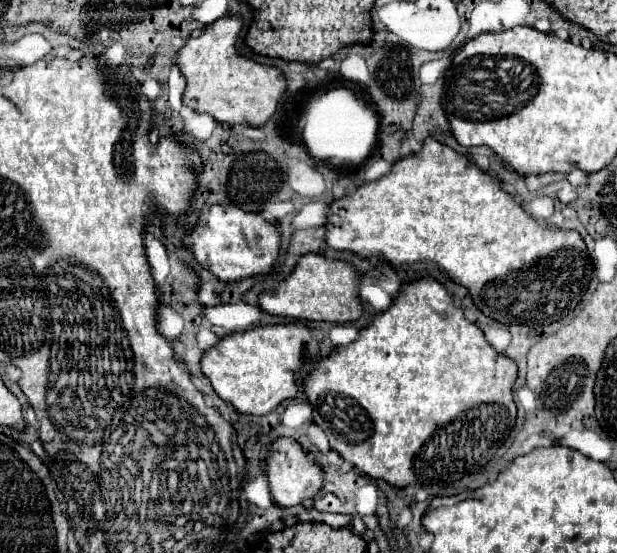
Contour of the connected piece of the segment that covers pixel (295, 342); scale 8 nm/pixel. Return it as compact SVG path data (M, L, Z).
M267 324L247 332L223 336L213 348L203 352L201 372L209 378L217 396L231 402L243 414L269 414L283 400L297 394L295 374L301 368L311 368L319 358L319 342L311 338L303 324Z

